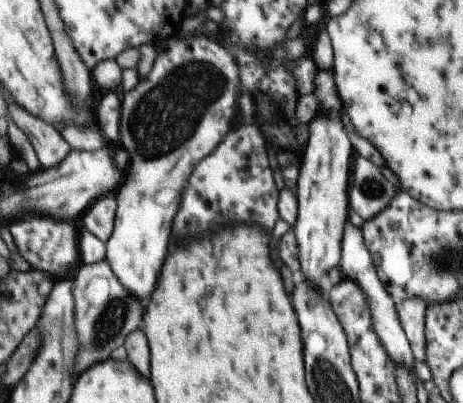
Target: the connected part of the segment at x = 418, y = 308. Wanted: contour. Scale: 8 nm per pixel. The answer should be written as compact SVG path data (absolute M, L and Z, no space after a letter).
M406 297L395 305L400 326L404 331L413 358L423 360L425 351L424 321L425 305L423 298Z

